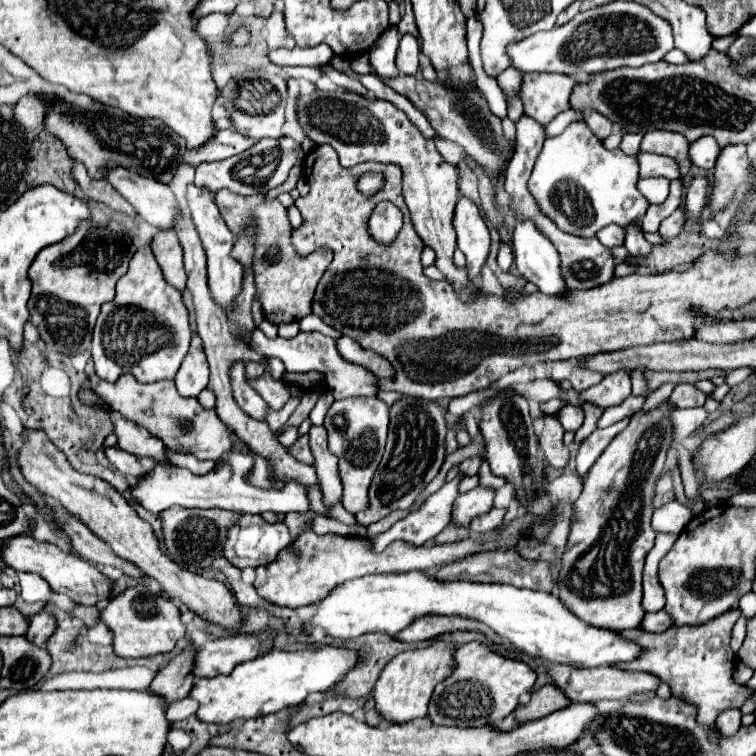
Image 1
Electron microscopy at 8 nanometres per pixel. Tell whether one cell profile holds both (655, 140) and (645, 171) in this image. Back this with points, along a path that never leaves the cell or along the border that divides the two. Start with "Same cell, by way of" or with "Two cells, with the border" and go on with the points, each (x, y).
Two cells, with the border (639, 154), (648, 152), (663, 155), (666, 157), (671, 157), (680, 166), (681, 176)

